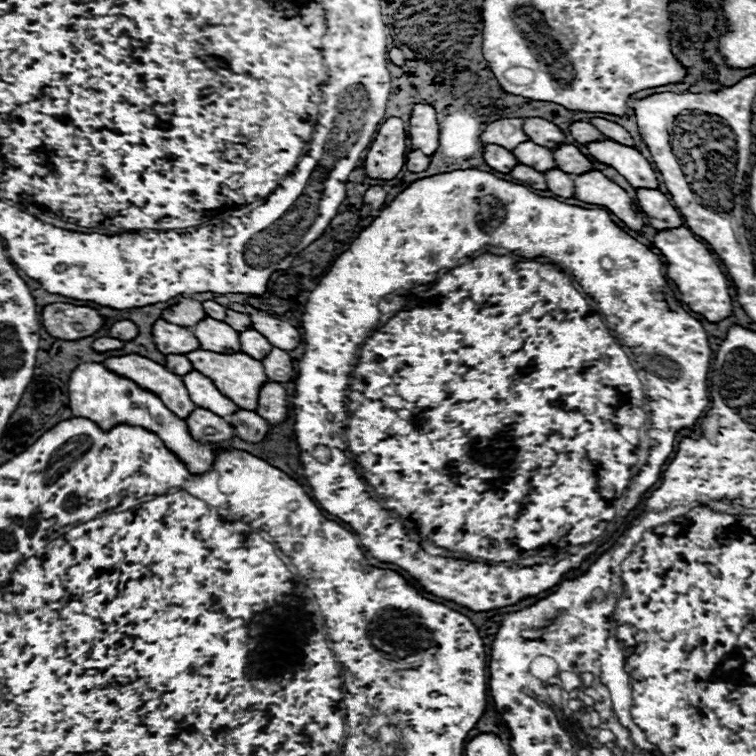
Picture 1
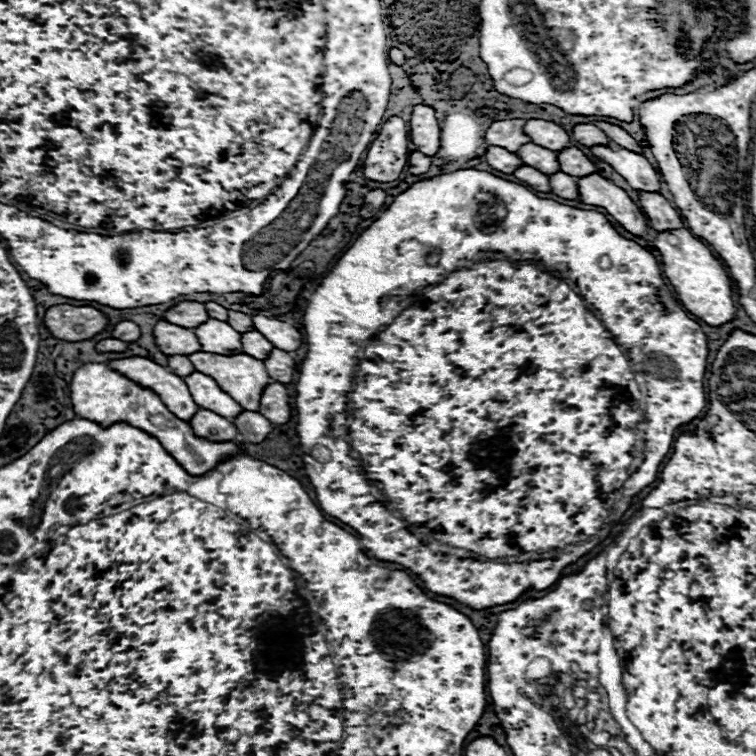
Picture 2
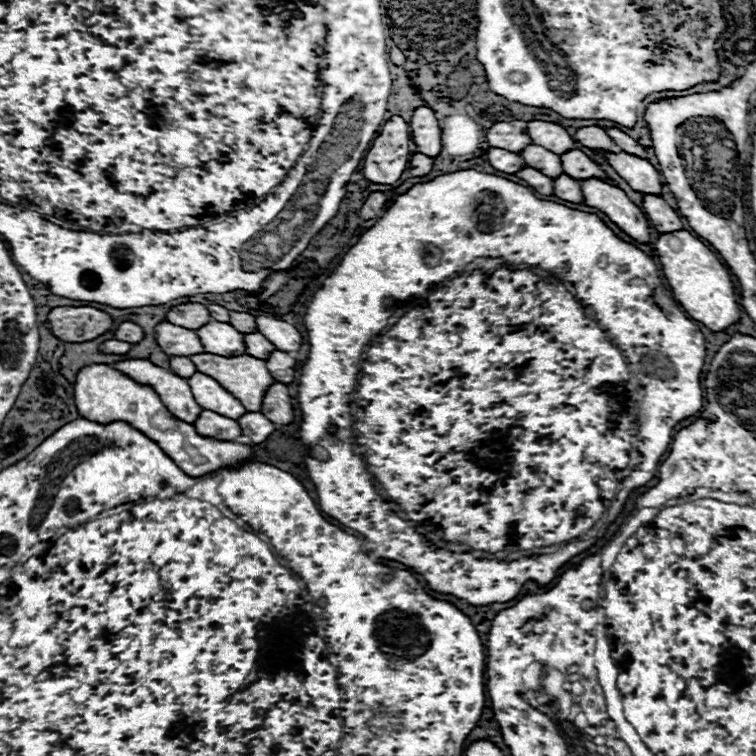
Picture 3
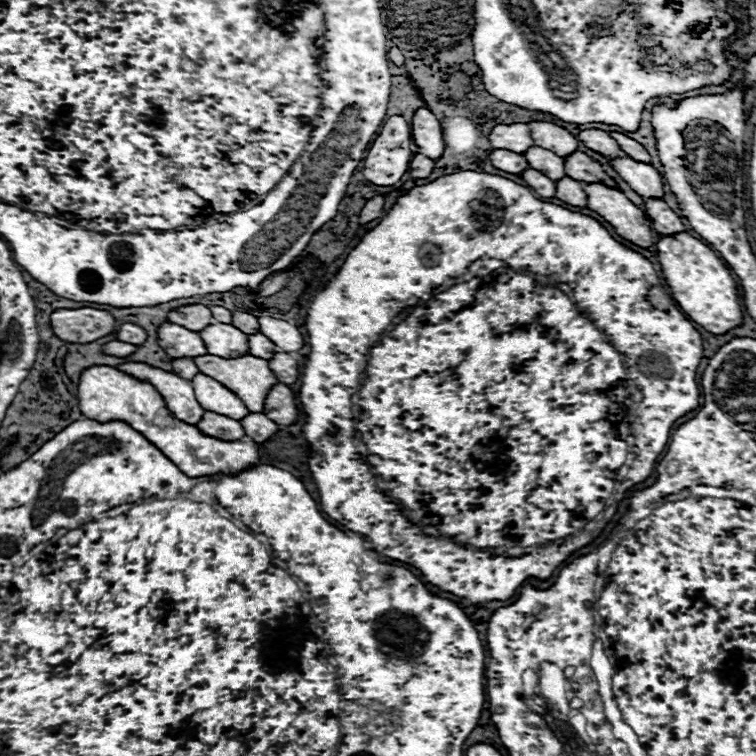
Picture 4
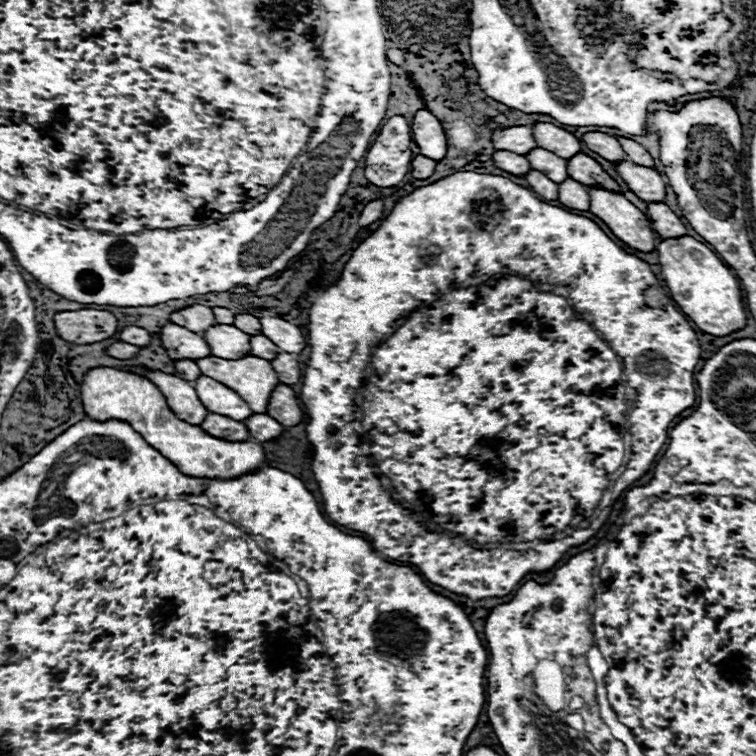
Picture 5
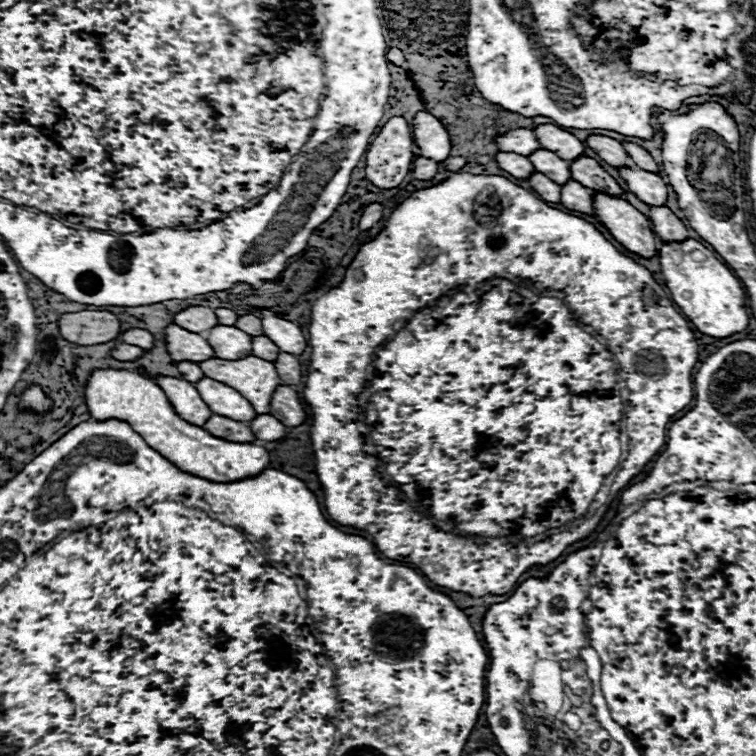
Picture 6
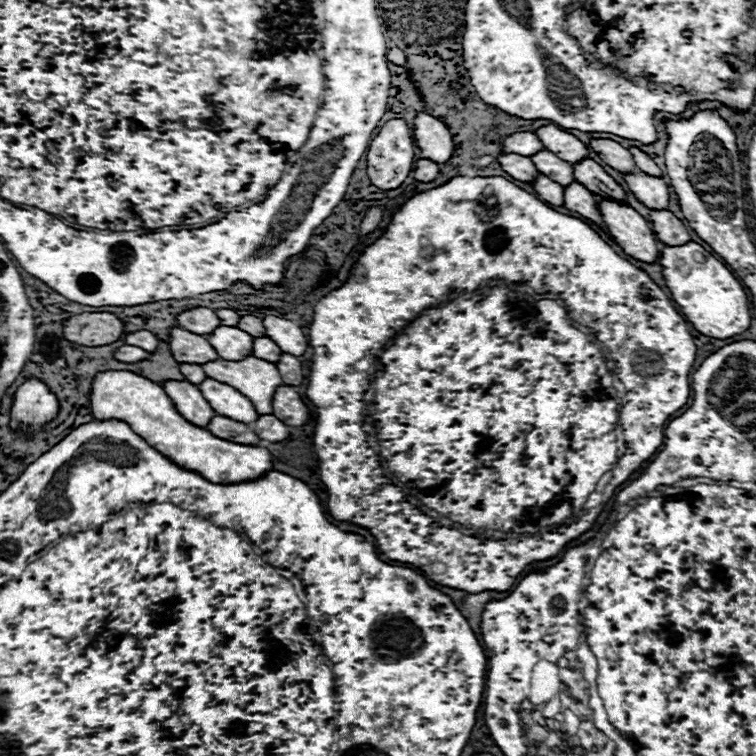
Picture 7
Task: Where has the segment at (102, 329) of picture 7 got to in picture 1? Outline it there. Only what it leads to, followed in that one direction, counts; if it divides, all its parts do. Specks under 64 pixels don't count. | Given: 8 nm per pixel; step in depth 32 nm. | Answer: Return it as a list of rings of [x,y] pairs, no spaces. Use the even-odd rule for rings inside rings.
[[[50,304],[42,312],[42,326],[54,338],[80,340],[98,332],[104,326],[104,318],[88,306]]]

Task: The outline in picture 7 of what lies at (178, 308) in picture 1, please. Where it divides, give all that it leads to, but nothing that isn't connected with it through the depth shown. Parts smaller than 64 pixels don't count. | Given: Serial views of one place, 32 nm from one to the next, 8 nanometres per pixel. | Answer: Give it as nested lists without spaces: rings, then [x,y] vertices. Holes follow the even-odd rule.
[[[194,308],[194,310],[186,310],[178,316],[178,324],[184,328],[184,330],[190,330],[194,334],[202,334],[202,336],[208,336],[212,334],[218,326],[220,326],[220,320],[216,316],[214,310],[208,310],[208,308]]]

